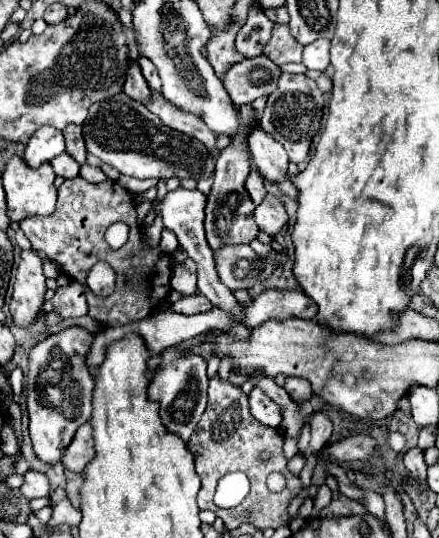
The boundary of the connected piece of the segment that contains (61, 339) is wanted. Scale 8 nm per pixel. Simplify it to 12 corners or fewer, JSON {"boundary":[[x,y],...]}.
{"boundary":[[67,327],[29,351],[33,451],[61,463],[91,419],[95,335]]}

